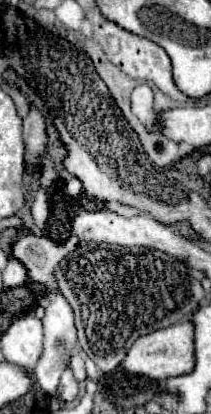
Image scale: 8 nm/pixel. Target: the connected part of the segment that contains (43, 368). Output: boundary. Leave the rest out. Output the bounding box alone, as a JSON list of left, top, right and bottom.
[34,291,76,393]

